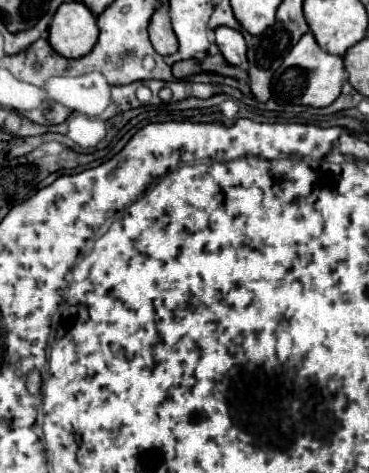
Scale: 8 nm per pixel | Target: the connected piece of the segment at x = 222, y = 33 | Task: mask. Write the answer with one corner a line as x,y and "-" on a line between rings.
219,26
219,28
215,28
215,44
229,64
233,64
233,66
247,64
247,56
245,56
247,44
245,44
245,38
241,36
241,32
227,28
227,26

